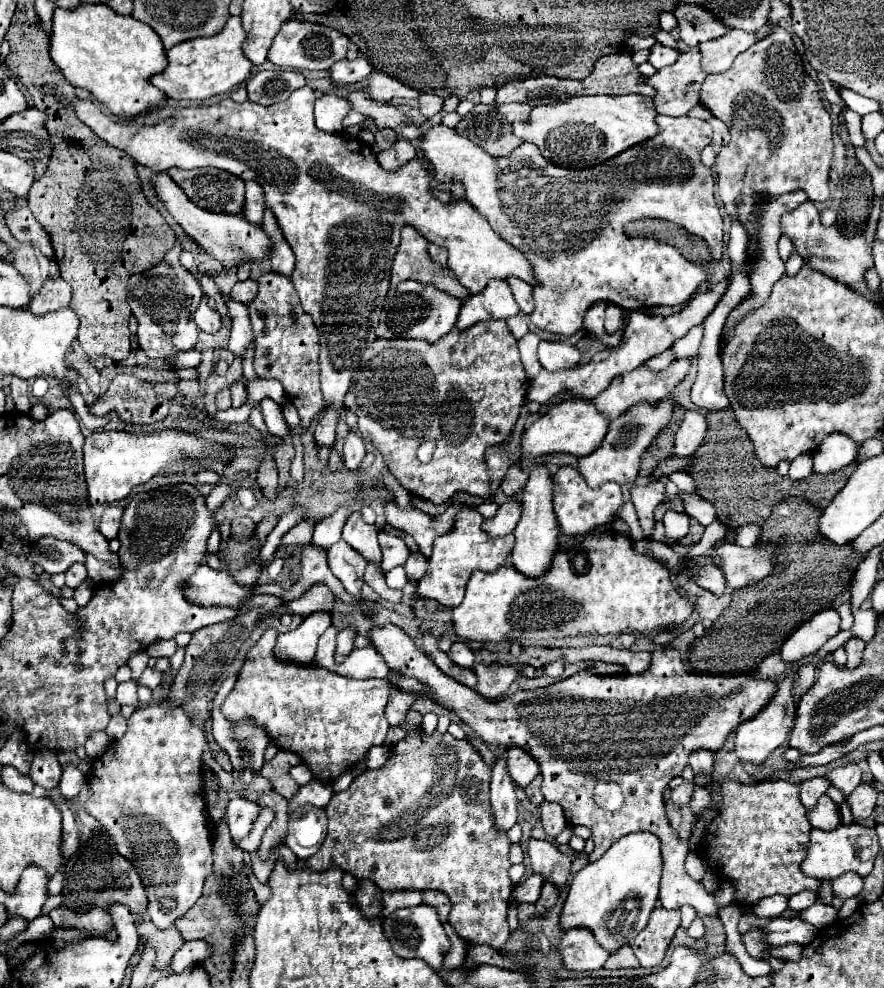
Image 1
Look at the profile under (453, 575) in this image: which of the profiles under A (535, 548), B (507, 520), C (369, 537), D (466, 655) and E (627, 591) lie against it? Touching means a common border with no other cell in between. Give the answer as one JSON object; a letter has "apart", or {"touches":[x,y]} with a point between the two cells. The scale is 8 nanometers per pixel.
{"A":{"touches":[513,543]},"B":{"touches":[491,535]},"C":"apart","D":"apart","E":{"touches":[468,580]}}

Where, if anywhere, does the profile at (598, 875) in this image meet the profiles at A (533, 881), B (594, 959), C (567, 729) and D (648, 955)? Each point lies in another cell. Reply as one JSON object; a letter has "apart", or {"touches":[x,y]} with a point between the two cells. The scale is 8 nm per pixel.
{"A":"apart","B":{"touches":[592,936]},"C":{"touches":[660,852]},"D":{"touches":[645,926]}}

